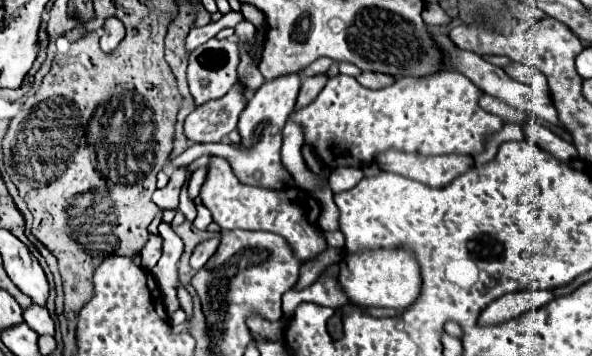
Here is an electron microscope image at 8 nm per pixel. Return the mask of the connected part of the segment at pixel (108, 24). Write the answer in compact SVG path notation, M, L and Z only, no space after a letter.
M109 17L105 21L103 29L105 29L105 33L101 37L101 49L103 49L103 53L113 53L119 47L119 43L123 41L123 37L125 37L125 27L123 27L123 23L119 19Z

